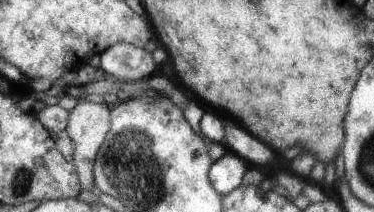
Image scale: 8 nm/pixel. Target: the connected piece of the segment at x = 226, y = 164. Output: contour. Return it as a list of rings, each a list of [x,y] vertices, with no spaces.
[[[227,150],[224,157],[221,157],[217,163],[213,163],[211,168],[211,181],[215,189],[221,196],[229,195],[243,183],[243,177],[248,171],[247,163]]]

